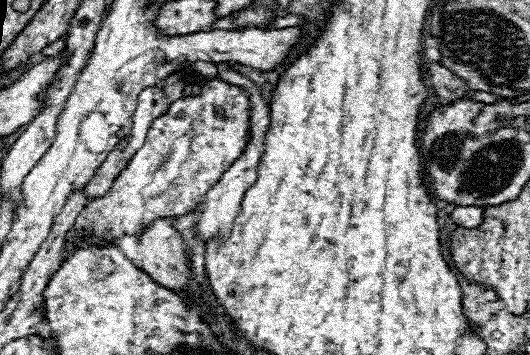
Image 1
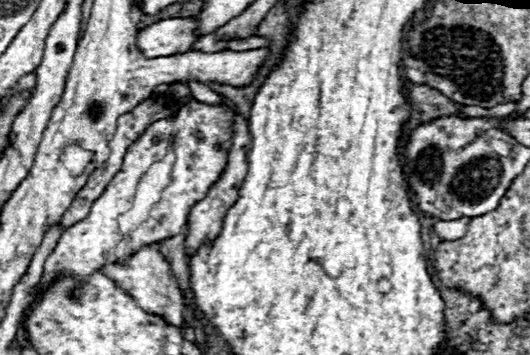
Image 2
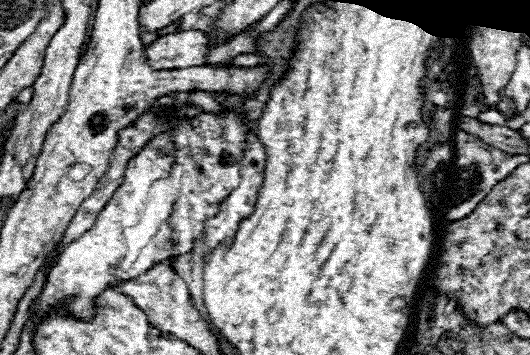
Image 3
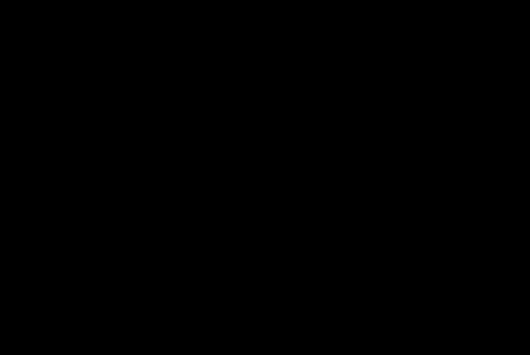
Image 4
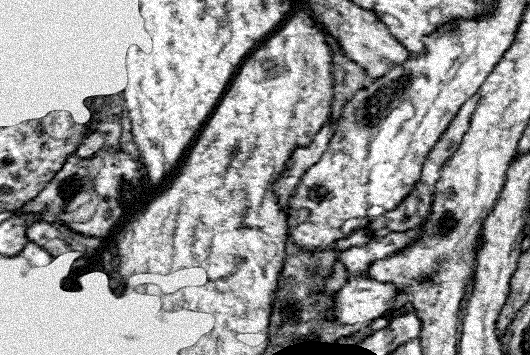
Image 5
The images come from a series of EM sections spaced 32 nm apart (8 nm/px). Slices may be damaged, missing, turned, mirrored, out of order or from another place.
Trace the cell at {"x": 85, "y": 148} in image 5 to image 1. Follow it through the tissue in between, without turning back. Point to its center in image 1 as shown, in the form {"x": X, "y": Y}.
{"x": 469, "y": 217}

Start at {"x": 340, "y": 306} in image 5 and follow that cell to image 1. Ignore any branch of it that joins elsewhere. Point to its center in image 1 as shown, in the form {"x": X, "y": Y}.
{"x": 191, "y": 15}

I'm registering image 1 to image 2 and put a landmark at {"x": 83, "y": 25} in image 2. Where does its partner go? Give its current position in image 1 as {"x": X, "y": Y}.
{"x": 108, "y": 0}

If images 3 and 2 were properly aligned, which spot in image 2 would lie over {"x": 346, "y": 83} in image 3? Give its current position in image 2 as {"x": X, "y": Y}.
{"x": 330, "y": 66}

